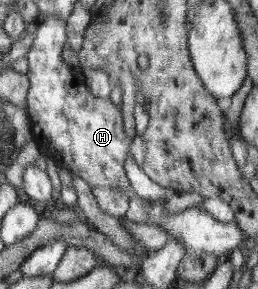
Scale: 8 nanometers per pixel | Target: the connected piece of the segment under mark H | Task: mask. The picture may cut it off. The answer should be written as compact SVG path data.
M47 17L39 19L37 25L37 34L27 53L30 88L26 103L34 140L42 152L55 158L91 187L123 188L131 192L131 184L125 175L131 138L125 133L120 109L109 98L97 98L83 84L77 84L75 72L63 62L66 22Z

